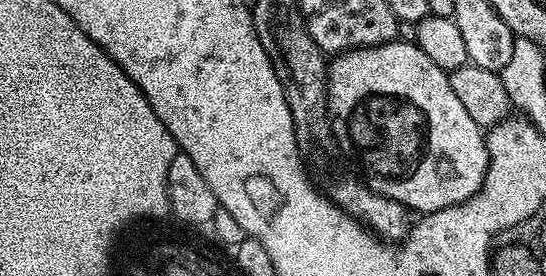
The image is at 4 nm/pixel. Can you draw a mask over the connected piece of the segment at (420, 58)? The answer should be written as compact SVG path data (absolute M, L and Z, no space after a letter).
M398 38L374 48L352 48L350 52L334 55L327 64L325 102L327 105L327 123L333 130L336 147L342 153L357 152L358 158L361 159L360 175L363 177L367 187L375 194L391 198L414 213L417 211L417 214L424 214L435 210L443 210L452 204L462 204L464 200L471 198L479 190L489 165L489 152L485 148L486 133L471 119L471 114L467 114L467 110L459 102L459 97L455 94L455 90L451 90L449 73L444 68L435 66L435 62L431 62L431 58L427 58L427 54L423 54L423 50L419 50L416 42Z

